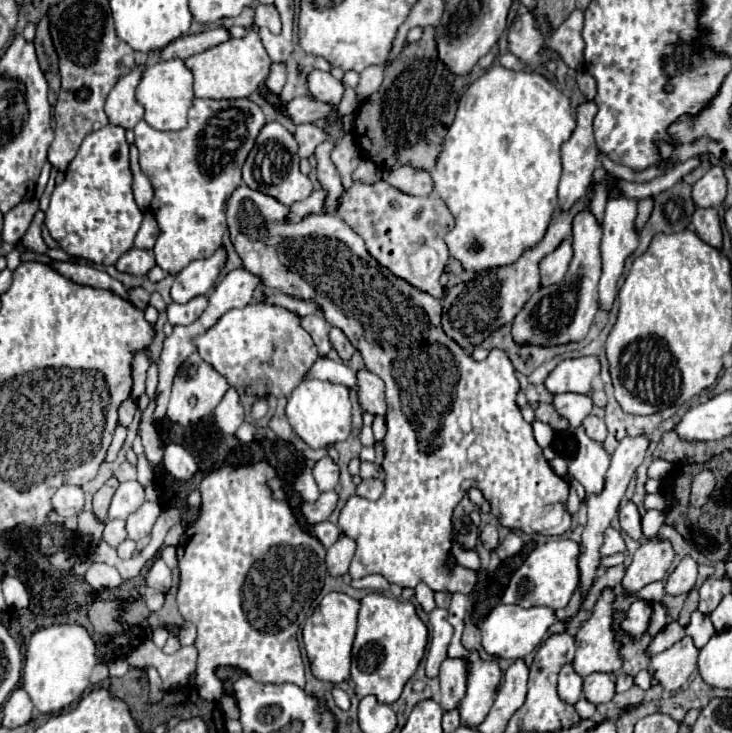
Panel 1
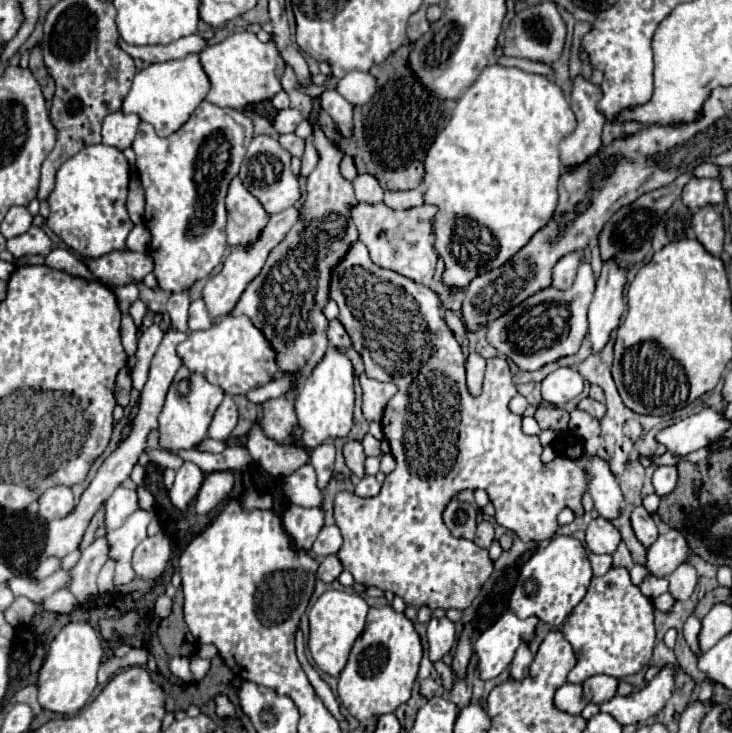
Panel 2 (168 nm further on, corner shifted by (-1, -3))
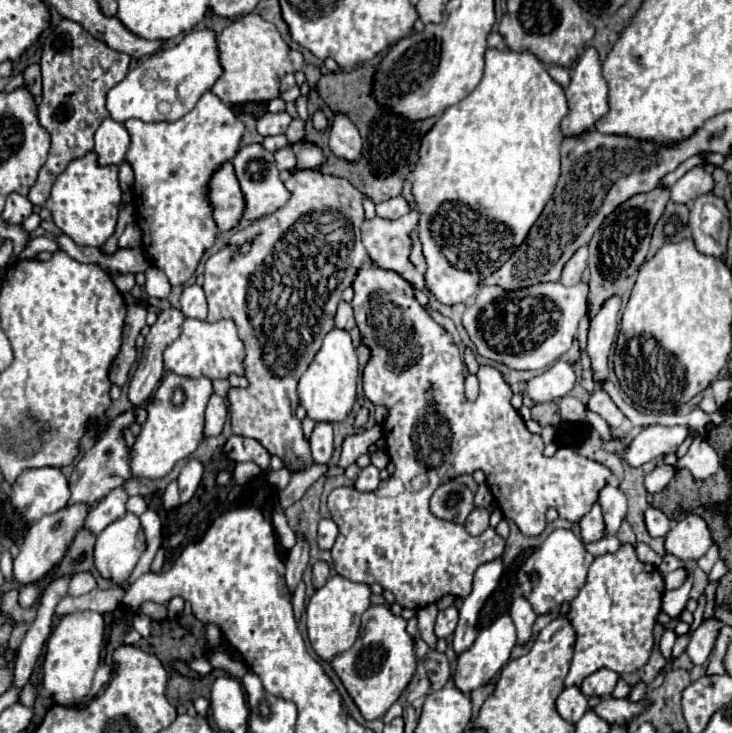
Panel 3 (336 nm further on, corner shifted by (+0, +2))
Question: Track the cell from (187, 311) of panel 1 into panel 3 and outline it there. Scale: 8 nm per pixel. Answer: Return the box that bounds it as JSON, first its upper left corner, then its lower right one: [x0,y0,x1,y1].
[181,284,207,320]

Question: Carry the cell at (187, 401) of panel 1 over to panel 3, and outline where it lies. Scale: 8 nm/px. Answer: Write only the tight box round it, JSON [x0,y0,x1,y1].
[129,374,213,478]

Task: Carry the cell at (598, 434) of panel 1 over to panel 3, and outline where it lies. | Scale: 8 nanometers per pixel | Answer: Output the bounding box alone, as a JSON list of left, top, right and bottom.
[559,396,587,422]

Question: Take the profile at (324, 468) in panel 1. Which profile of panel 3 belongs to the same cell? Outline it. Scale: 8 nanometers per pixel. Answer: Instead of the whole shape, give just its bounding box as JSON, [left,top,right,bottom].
[311,424,333,464]

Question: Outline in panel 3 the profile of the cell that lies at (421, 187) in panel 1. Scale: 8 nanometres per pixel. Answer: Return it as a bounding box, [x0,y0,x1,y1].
[377,194,411,220]

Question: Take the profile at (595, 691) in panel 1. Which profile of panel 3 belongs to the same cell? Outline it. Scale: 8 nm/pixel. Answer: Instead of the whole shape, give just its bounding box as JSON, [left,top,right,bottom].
[581,668,619,698]

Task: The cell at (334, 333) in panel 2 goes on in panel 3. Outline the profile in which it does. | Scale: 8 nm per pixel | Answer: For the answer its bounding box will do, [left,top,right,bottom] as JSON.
[335,302,355,330]

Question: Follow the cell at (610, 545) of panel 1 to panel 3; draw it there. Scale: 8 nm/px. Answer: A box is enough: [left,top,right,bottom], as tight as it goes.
[579,502,607,544]

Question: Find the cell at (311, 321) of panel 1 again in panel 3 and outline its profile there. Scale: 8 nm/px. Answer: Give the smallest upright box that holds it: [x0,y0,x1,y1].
[203,172,369,470]

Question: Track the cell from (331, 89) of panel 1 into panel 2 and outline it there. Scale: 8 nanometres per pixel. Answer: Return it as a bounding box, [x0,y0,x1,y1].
[320,89,352,139]

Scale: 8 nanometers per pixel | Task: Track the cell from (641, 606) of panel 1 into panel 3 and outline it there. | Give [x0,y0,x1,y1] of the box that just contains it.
[565,544,665,687]

